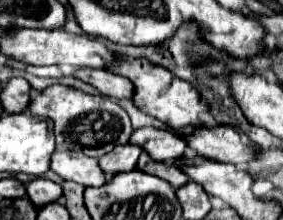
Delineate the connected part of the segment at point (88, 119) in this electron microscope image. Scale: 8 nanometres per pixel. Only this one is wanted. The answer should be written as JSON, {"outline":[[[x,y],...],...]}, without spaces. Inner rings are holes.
{"outline":[[[55,84],[41,90],[29,102],[29,112],[53,122],[55,142],[67,150],[83,150],[83,154],[99,158],[111,152],[117,144],[127,144],[133,132],[127,112],[107,96],[85,94],[77,88]]]}

